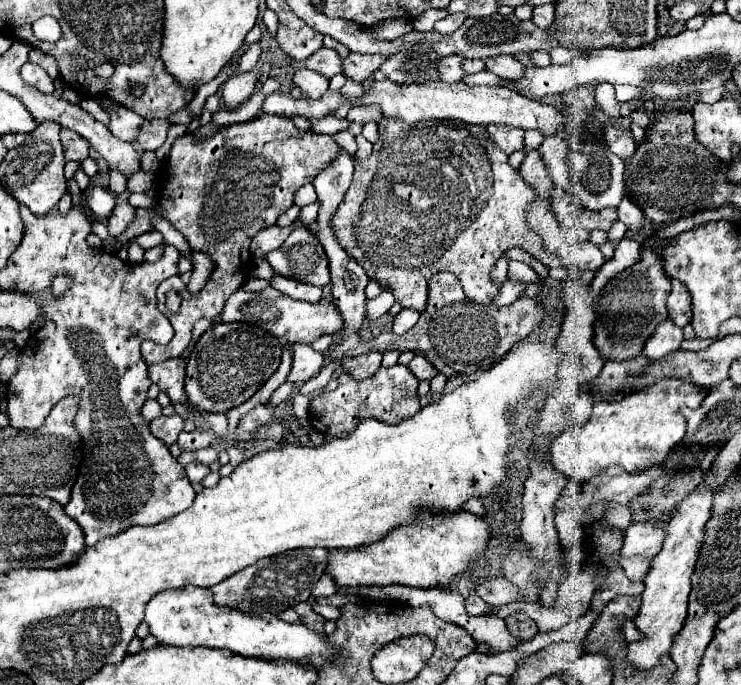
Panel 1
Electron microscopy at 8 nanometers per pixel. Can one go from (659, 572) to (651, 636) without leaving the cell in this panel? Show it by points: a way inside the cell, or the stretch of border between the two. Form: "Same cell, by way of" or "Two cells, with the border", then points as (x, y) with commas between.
Same cell, by way of (671, 591), (656, 624)

